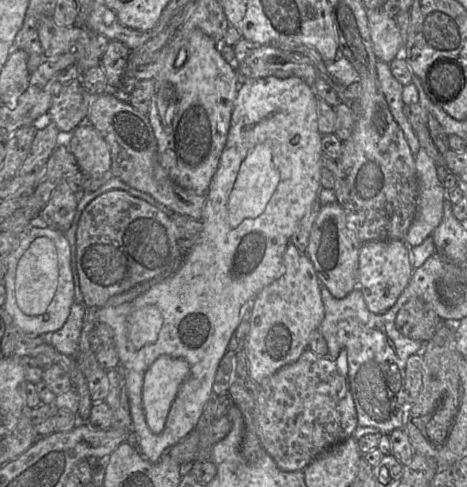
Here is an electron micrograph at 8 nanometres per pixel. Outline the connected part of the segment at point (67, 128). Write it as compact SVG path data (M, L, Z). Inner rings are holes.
M77 79L60 85L60 92L53 96L47 112L48 118L60 132L72 132L87 118L88 95Z

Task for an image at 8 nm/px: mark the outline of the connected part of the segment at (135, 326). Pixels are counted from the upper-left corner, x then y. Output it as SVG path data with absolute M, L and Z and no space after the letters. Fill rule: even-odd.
M147 305L129 315L129 341L135 348L143 348L155 343L163 324L163 316L158 307Z

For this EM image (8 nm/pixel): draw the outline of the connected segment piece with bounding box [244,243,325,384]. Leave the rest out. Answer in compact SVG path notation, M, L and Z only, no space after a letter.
M290 243L284 254L282 276L261 290L251 302L250 330L244 340L244 352L253 380L260 384L283 366L295 362L308 349L310 336L318 329L324 316L320 281L314 266L307 253L300 252L293 243Z

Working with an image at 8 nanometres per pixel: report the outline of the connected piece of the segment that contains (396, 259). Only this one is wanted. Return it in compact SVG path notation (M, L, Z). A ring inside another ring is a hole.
M402 240L363 242L359 251L358 285L365 303L374 314L386 313L408 285L414 269L410 264L408 245Z

